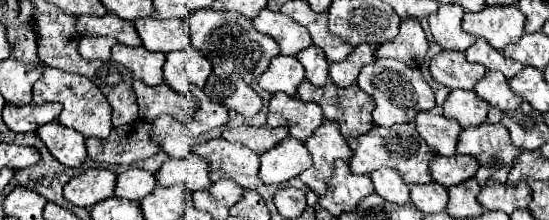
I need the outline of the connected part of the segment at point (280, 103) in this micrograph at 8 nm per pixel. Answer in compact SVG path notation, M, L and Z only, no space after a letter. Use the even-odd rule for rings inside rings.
M276 93L268 105L268 125L284 125L290 131L290 137L306 141L320 125L324 123L322 111L316 103L304 103L284 93Z

